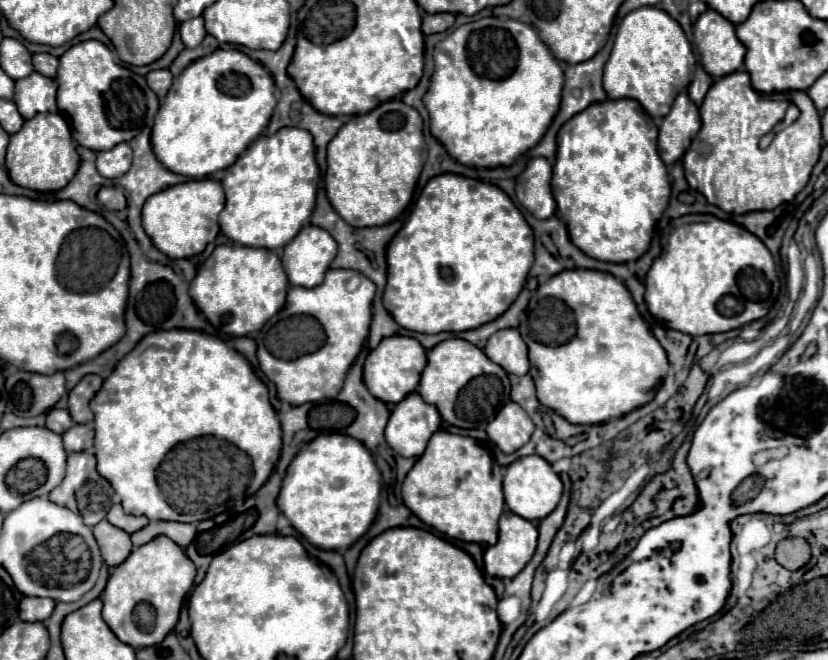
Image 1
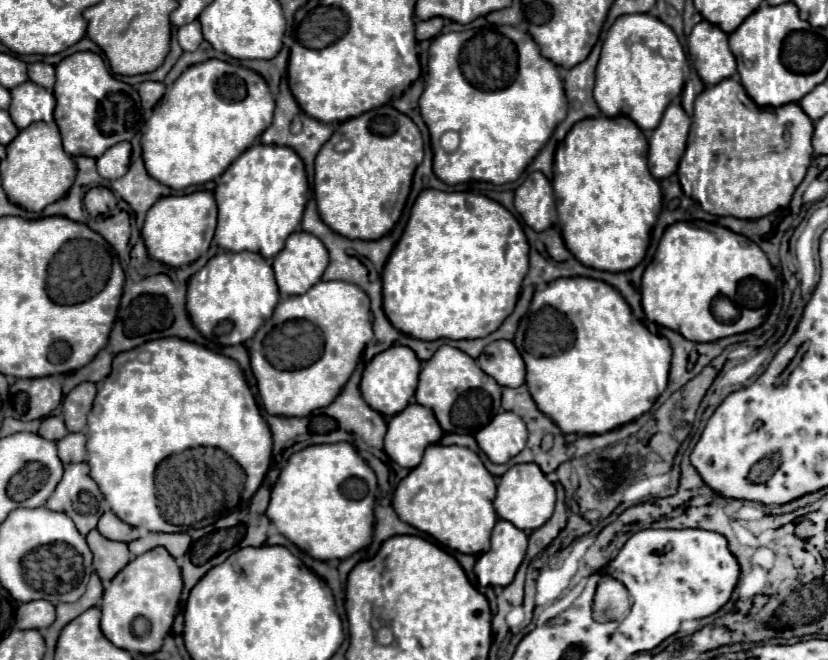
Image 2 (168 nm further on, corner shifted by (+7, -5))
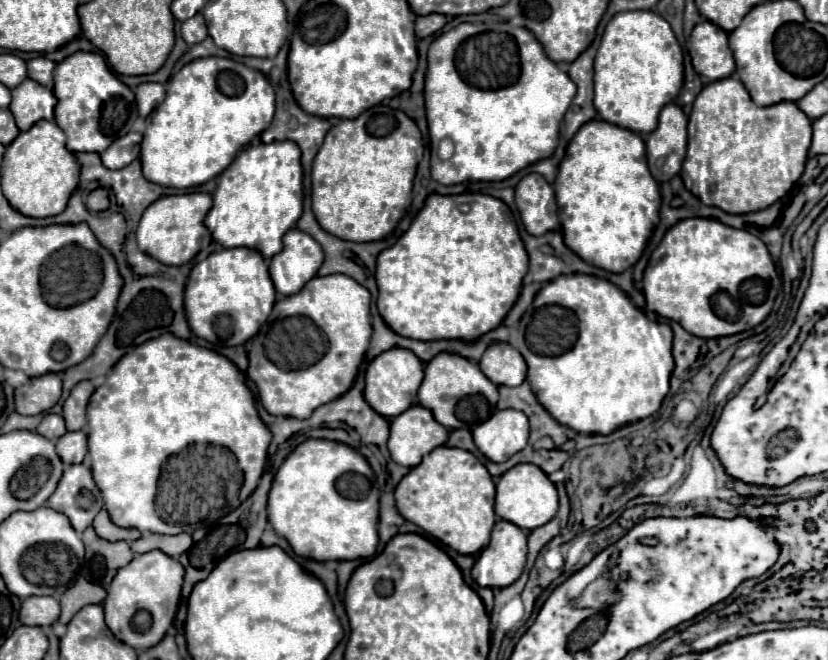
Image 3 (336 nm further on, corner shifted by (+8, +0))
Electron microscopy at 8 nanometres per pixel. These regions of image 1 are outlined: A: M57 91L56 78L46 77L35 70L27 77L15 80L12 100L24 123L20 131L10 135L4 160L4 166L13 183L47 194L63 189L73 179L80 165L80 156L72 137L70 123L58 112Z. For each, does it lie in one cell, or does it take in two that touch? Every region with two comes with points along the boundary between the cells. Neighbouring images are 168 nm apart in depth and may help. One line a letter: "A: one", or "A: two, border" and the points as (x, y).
A: two, border (57, 112), (41, 111), (24, 120)

